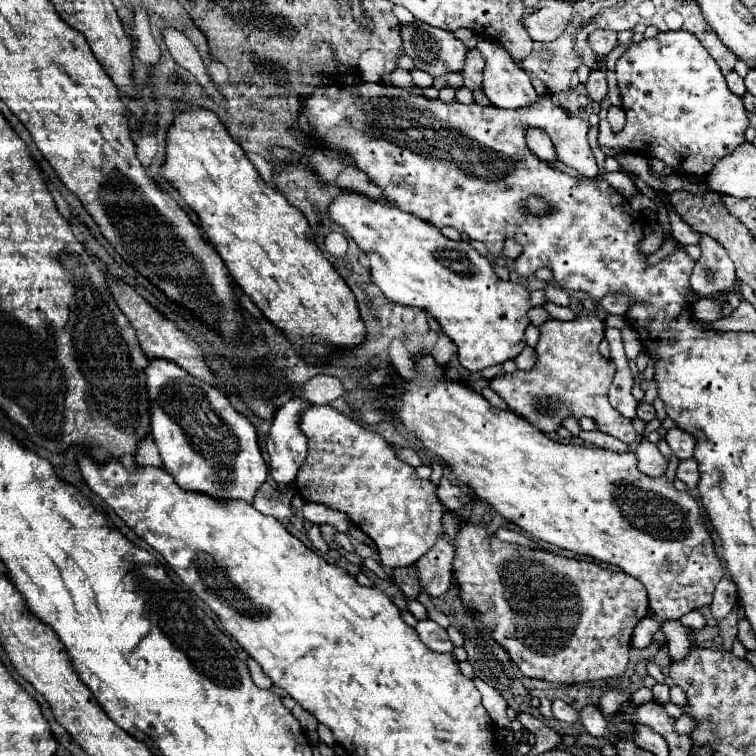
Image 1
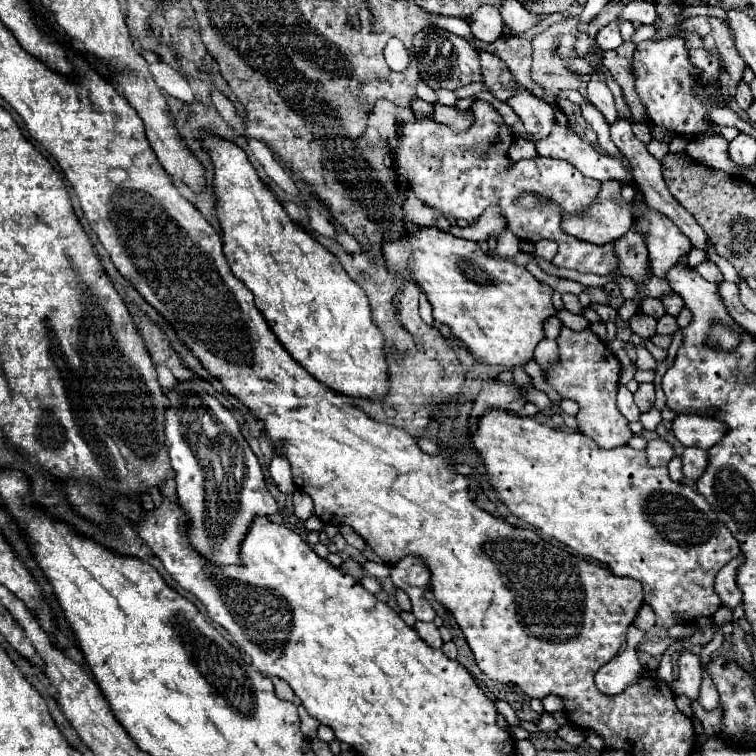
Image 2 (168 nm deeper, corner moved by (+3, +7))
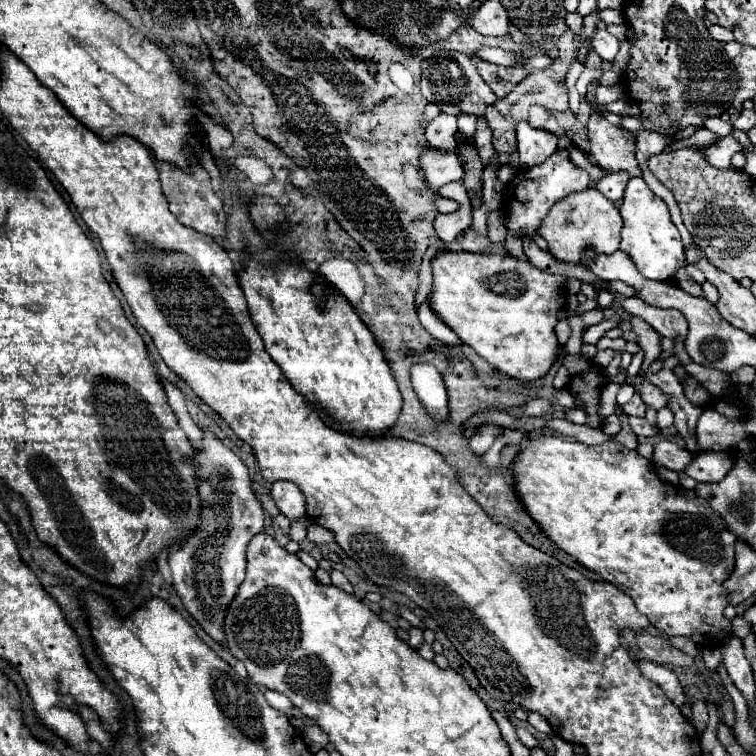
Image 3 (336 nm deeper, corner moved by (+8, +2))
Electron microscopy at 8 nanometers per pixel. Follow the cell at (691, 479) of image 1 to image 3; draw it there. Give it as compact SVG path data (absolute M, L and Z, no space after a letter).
M701 451L685 467L685 473L699 483L715 483L721 481L731 467L733 467L733 459L729 453Z

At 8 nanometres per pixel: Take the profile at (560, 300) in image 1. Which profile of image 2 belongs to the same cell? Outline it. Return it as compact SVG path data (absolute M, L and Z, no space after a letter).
M564 294L562 300L564 300L564 308L570 310L572 314L582 314L582 312L584 312L584 306L580 304L578 296L574 296L574 294Z

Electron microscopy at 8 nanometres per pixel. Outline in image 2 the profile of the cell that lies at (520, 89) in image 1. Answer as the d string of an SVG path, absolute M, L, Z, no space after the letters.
M518 90L516 96L512 96L508 100L508 104L520 116L526 134L530 134L534 138L534 142L538 142L540 138L546 138L550 134L552 126L556 124L554 108L526 90Z

